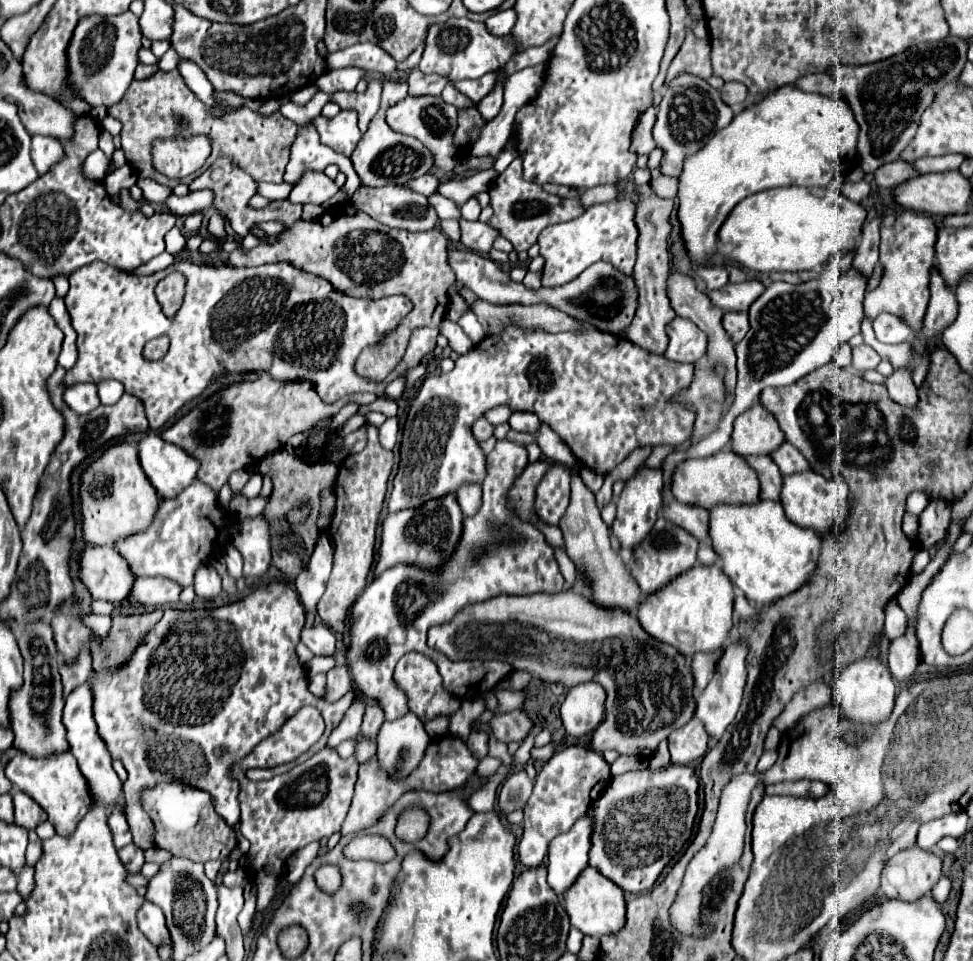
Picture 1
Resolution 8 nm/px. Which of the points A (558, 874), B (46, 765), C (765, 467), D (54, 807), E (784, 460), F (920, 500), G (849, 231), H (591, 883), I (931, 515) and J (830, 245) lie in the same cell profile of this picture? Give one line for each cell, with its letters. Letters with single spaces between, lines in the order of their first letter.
A
B D
C
E
F
G J
H
I

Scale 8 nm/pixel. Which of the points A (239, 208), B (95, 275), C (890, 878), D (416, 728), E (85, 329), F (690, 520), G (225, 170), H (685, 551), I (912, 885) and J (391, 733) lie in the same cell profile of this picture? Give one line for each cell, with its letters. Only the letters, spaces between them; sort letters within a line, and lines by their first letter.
A G
B E
C I
D J
F
H

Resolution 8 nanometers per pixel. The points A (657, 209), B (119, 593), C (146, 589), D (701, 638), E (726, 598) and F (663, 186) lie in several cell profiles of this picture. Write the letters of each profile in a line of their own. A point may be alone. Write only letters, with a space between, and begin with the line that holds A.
A
B
C
D E
F

